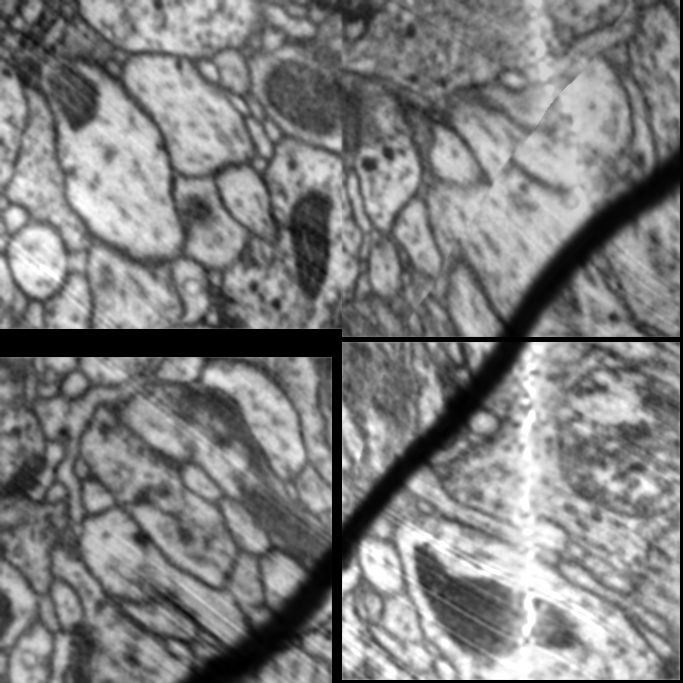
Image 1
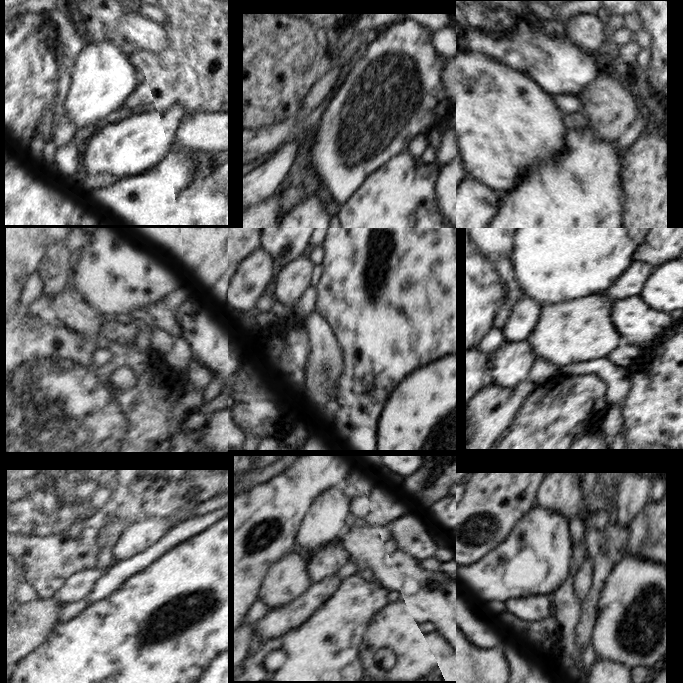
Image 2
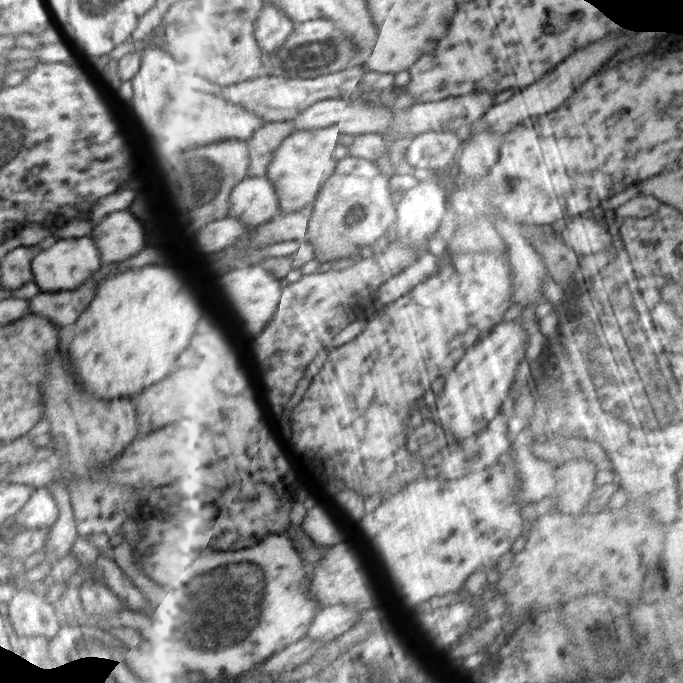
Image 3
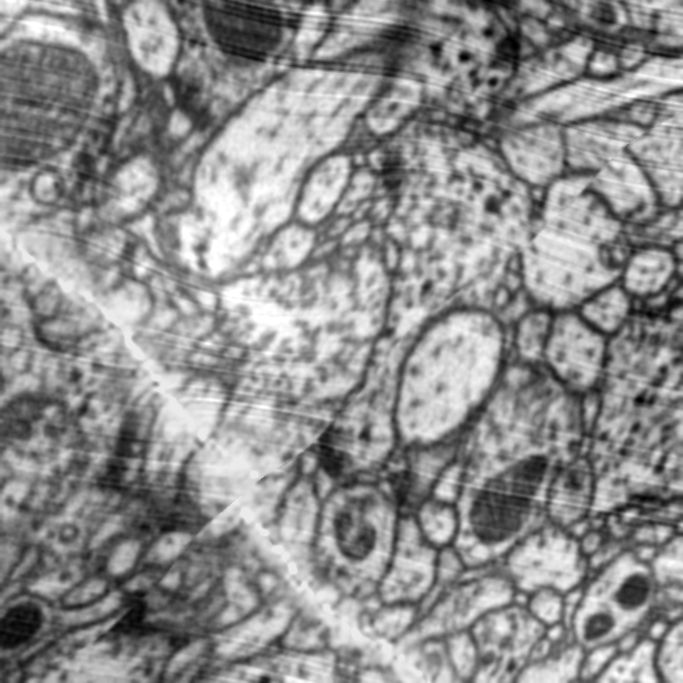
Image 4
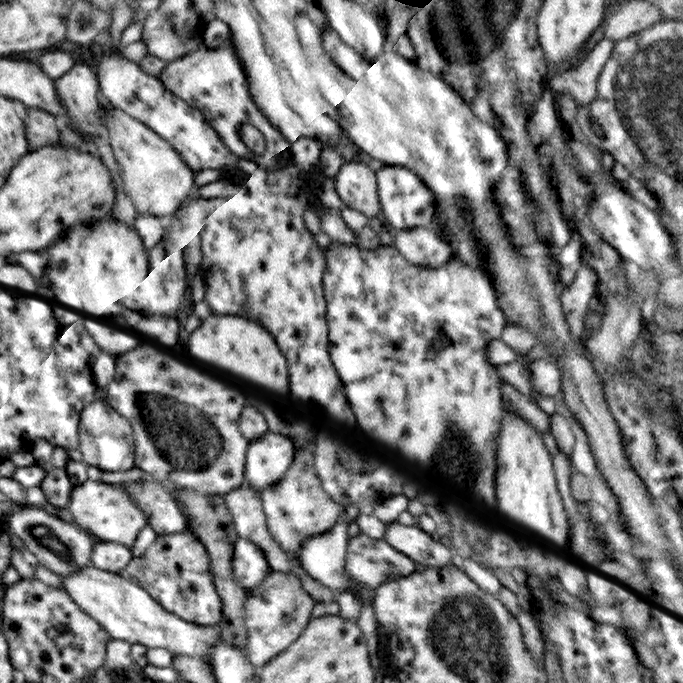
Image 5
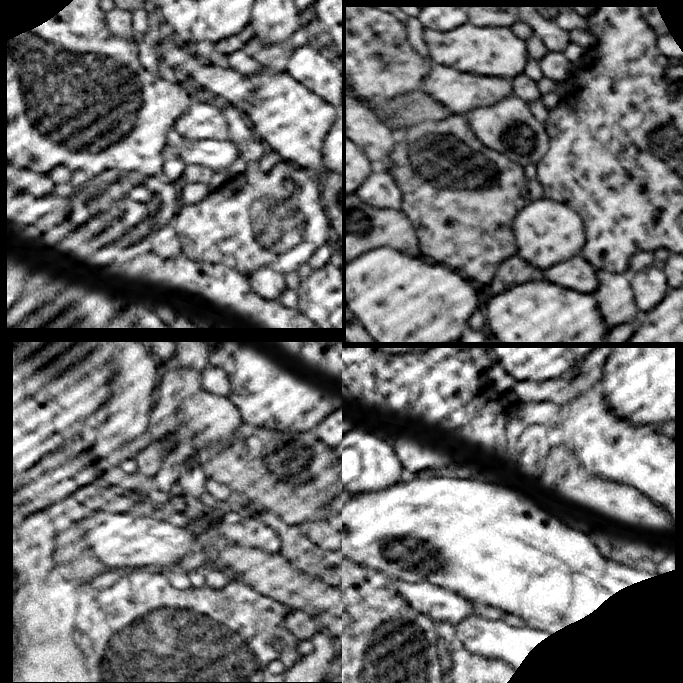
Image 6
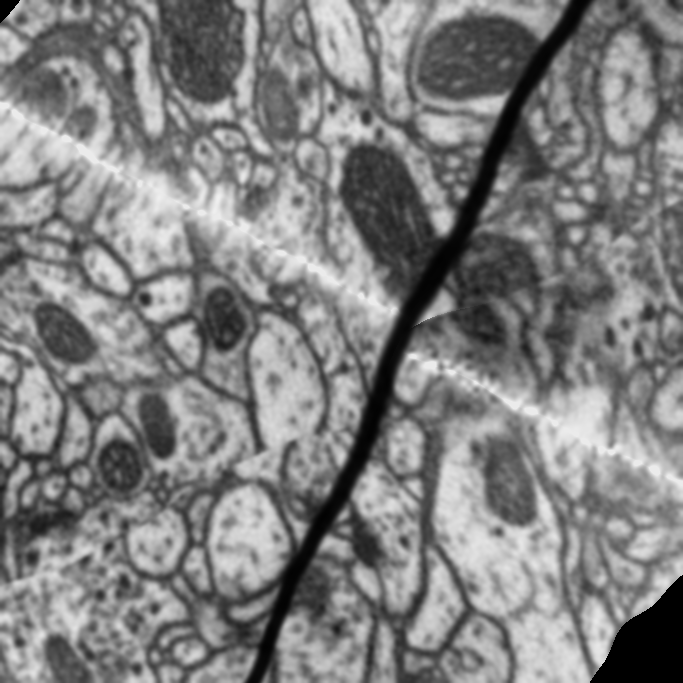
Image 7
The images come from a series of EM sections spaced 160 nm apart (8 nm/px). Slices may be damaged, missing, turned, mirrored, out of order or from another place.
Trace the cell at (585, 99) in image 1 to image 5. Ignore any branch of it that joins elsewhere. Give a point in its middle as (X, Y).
(575, 9)

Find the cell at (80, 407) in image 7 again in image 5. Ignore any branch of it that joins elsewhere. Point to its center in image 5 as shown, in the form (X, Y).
(164, 514)

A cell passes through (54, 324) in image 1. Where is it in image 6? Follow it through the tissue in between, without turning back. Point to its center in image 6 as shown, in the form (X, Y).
(576, 274)

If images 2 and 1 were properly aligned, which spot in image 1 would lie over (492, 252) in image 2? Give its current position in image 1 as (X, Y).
(215, 245)

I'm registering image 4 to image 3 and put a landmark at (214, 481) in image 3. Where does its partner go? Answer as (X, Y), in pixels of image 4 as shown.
(454, 133)

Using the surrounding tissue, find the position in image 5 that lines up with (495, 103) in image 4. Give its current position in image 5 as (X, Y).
(193, 134)

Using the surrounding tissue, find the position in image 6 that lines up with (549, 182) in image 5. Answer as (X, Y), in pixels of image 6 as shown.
(267, 545)

